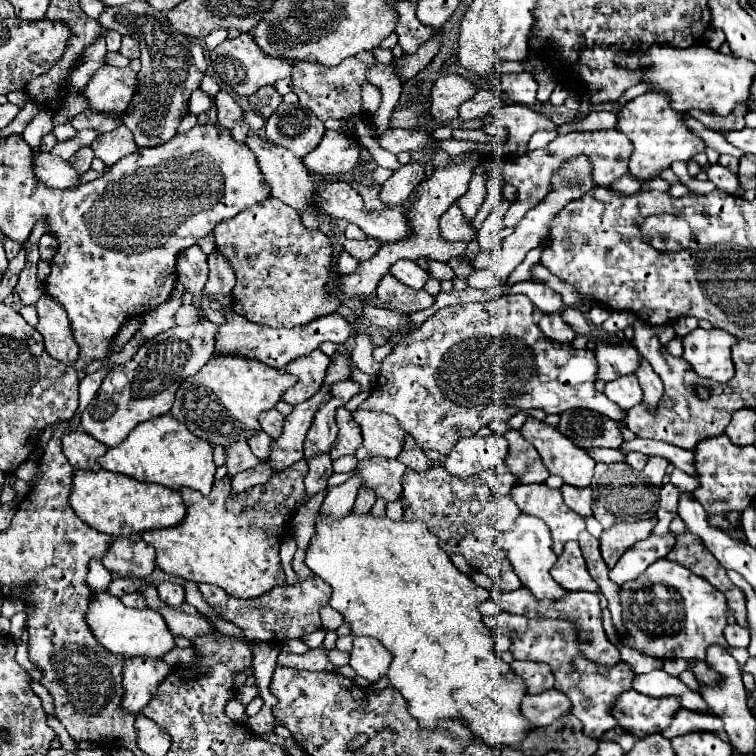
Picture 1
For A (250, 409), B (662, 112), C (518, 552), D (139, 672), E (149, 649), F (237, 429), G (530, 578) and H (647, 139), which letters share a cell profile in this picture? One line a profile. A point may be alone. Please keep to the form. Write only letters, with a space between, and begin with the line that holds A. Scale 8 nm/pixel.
A F
B H
C G
D
E

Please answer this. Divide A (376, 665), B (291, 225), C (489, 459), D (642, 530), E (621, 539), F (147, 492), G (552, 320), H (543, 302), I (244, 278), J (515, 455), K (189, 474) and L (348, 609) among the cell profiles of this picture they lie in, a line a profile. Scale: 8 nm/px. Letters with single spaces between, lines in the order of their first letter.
A
B I
C
D E
F
G
H
J
K
L

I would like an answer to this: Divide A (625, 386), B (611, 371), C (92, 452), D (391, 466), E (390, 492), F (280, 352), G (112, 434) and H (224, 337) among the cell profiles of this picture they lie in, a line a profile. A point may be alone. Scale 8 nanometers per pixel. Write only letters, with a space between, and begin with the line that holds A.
A
B
C
D E
F H
G

